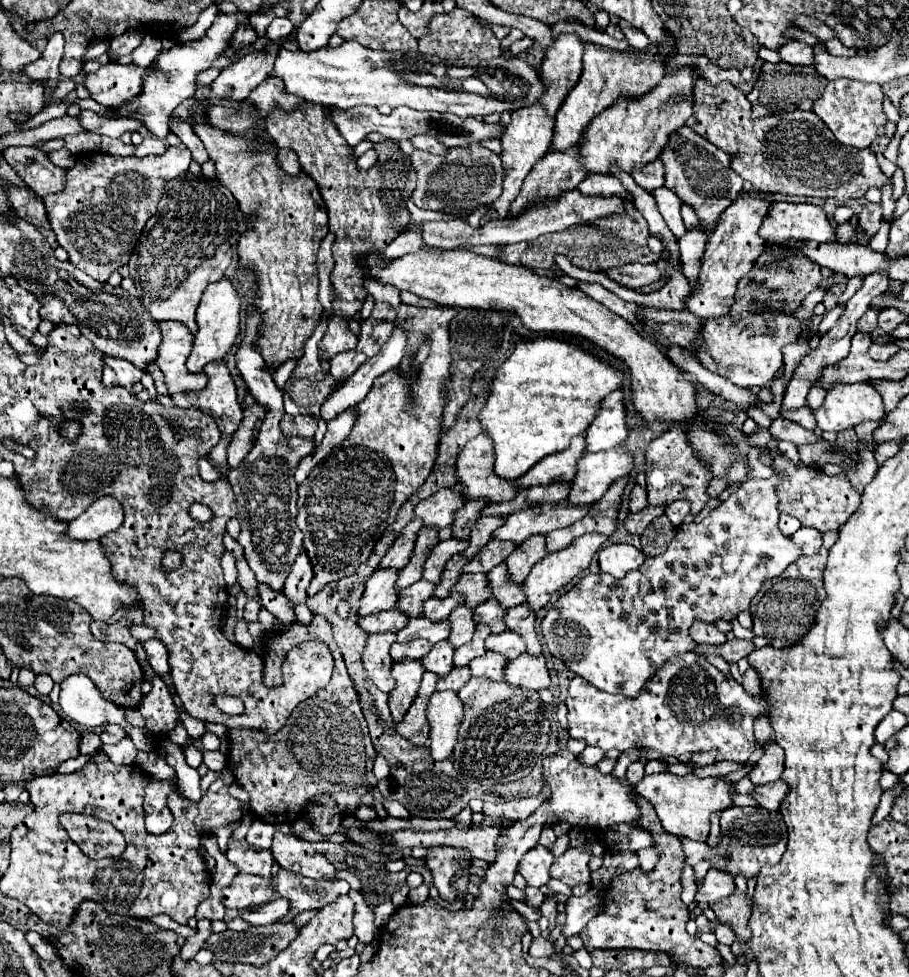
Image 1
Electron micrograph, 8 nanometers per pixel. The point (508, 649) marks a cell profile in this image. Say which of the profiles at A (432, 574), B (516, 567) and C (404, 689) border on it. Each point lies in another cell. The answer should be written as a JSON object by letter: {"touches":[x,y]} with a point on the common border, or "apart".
{"A":"apart","B":"apart","C":"apart"}

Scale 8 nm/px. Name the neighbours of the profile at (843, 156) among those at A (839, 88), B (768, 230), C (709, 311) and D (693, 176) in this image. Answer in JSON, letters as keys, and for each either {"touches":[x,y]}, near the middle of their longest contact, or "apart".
{"A":{"touches":[833,133]},"B":{"touches":[788,198]},"C":{"touches":[763,194]},"D":{"touches":[717,148]}}

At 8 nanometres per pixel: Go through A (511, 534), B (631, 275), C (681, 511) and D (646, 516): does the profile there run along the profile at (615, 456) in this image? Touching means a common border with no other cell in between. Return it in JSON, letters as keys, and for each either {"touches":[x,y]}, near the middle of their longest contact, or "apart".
{"A":{"touches":[575,506]},"B":"apart","C":"apart","D":"apart"}

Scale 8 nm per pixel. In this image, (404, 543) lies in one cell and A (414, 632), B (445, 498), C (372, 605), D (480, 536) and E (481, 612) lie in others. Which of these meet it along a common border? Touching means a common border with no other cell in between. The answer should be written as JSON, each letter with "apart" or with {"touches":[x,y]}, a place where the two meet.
{"A":"apart","B":{"touches":[419,521]},"C":{"touches":[387,569]},"D":"apart","E":"apart"}

